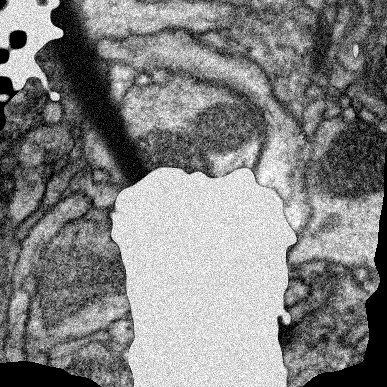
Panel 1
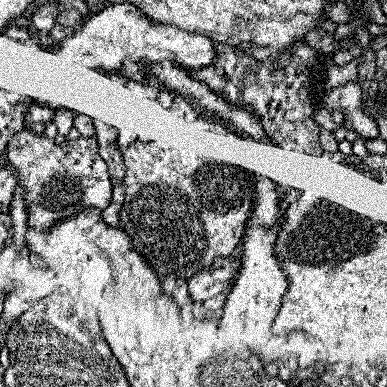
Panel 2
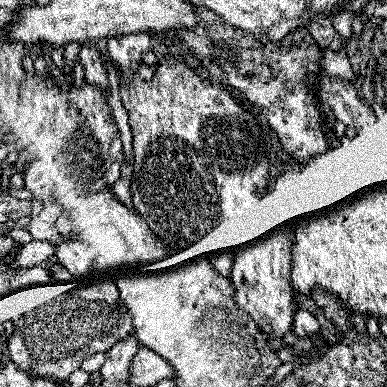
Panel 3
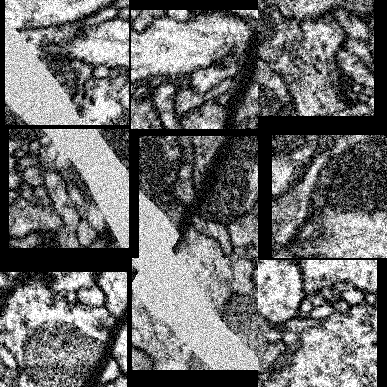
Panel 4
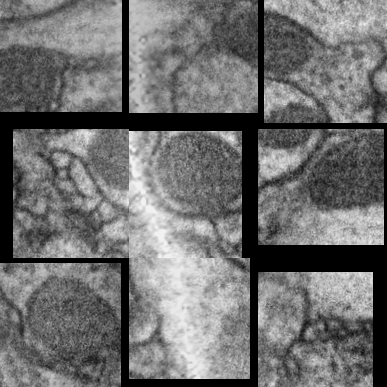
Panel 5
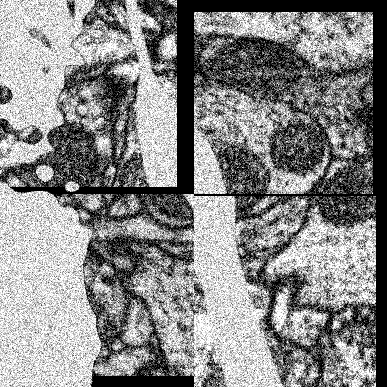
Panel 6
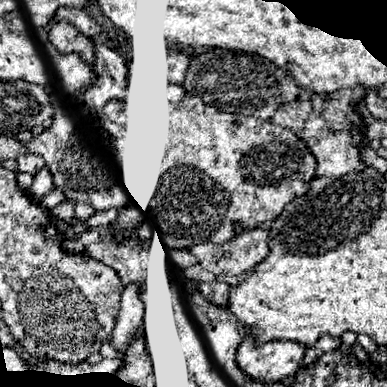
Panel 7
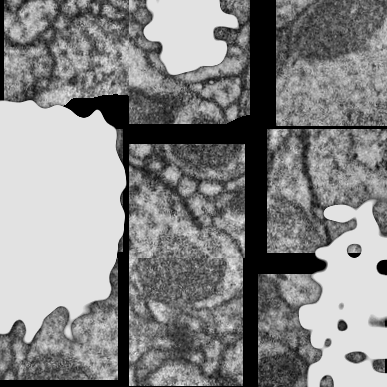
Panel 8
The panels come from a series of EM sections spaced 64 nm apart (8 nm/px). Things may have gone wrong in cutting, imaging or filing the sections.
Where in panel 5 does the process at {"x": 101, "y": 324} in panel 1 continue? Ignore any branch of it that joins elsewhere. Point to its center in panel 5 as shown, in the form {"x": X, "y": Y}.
{"x": 75, "y": 309}

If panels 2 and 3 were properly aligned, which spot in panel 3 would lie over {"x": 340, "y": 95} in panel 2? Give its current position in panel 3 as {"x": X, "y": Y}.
{"x": 334, "y": 82}

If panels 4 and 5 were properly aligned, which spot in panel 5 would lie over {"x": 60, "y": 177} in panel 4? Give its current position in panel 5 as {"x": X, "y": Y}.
{"x": 85, "y": 161}

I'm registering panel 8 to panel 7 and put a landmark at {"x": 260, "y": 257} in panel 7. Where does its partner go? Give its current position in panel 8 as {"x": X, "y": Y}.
{"x": 288, "y": 57}

